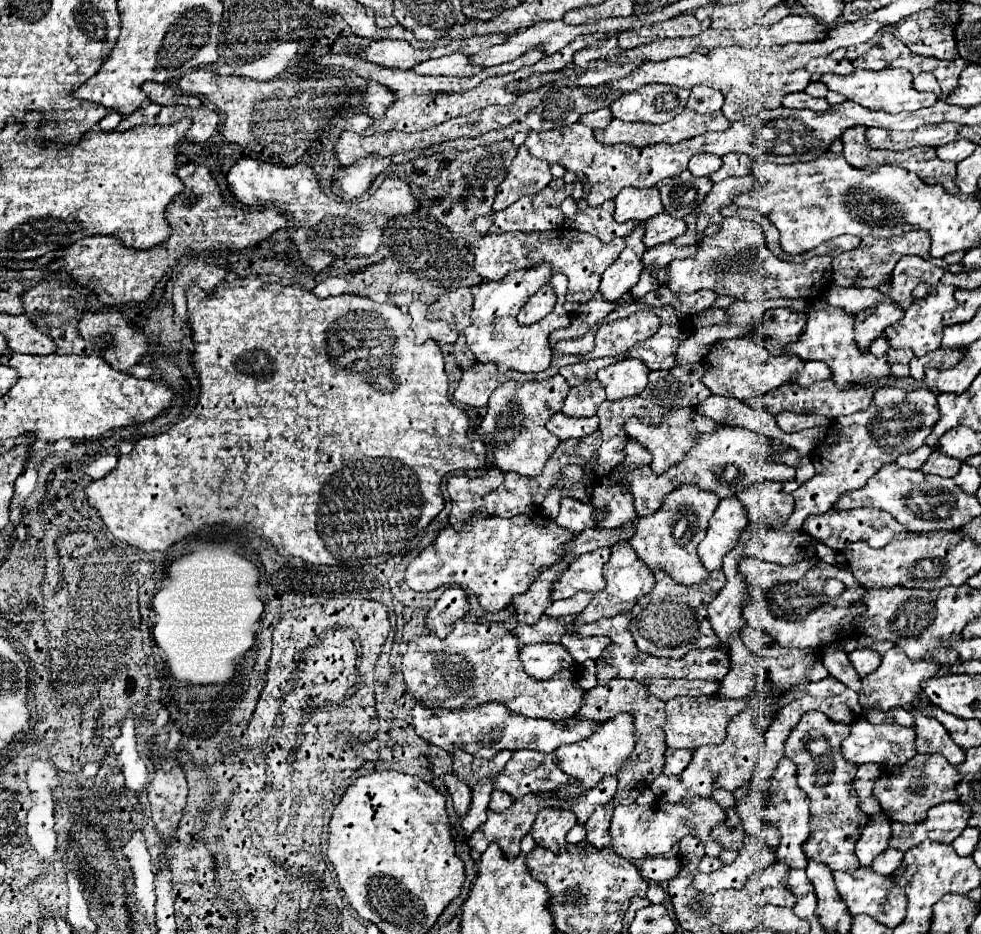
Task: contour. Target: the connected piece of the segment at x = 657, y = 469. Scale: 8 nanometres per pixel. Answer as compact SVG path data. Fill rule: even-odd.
M681 408L681 410L673 410L669 414L663 416L659 426L653 424L645 424L641 422L641 418L629 418L625 422L625 432L635 438L637 442L641 442L645 448L651 450L653 454L653 462L651 462L651 470L653 474L663 474L667 472L671 466L679 464L683 460L683 456L693 448L693 442L697 442L697 438L705 432L715 432L715 428L719 428L717 422L713 422L711 418L699 414L695 408Z

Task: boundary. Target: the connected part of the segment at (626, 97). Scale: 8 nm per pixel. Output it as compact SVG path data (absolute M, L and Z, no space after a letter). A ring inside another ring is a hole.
M645 84L623 94L611 106L611 116L623 122L663 124L675 118L687 104L689 90L669 84Z

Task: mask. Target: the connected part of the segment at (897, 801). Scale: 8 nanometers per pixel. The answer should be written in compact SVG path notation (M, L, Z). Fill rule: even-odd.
M917 754L905 766L895 766L883 770L879 782L873 788L873 794L881 802L883 812L889 820L897 822L921 822L931 806L941 802L957 800L955 784L961 780L955 766L949 764L941 754Z

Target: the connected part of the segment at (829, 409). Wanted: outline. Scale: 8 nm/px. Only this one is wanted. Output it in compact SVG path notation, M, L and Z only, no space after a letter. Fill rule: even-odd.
M823 380L823 382L817 382L809 388L801 388L797 386L797 382L787 382L785 386L779 386L777 390L771 390L769 394L763 394L761 400L763 404L769 408L767 412L771 412L773 416L777 416L779 412L795 412L795 414L819 414L819 416L825 416L829 420L835 420L835 418L841 418L841 416L849 416L853 412L859 412L859 410L865 410L873 398L873 390L875 388L869 388L869 386L853 386L849 390L837 390L833 386L833 380Z

